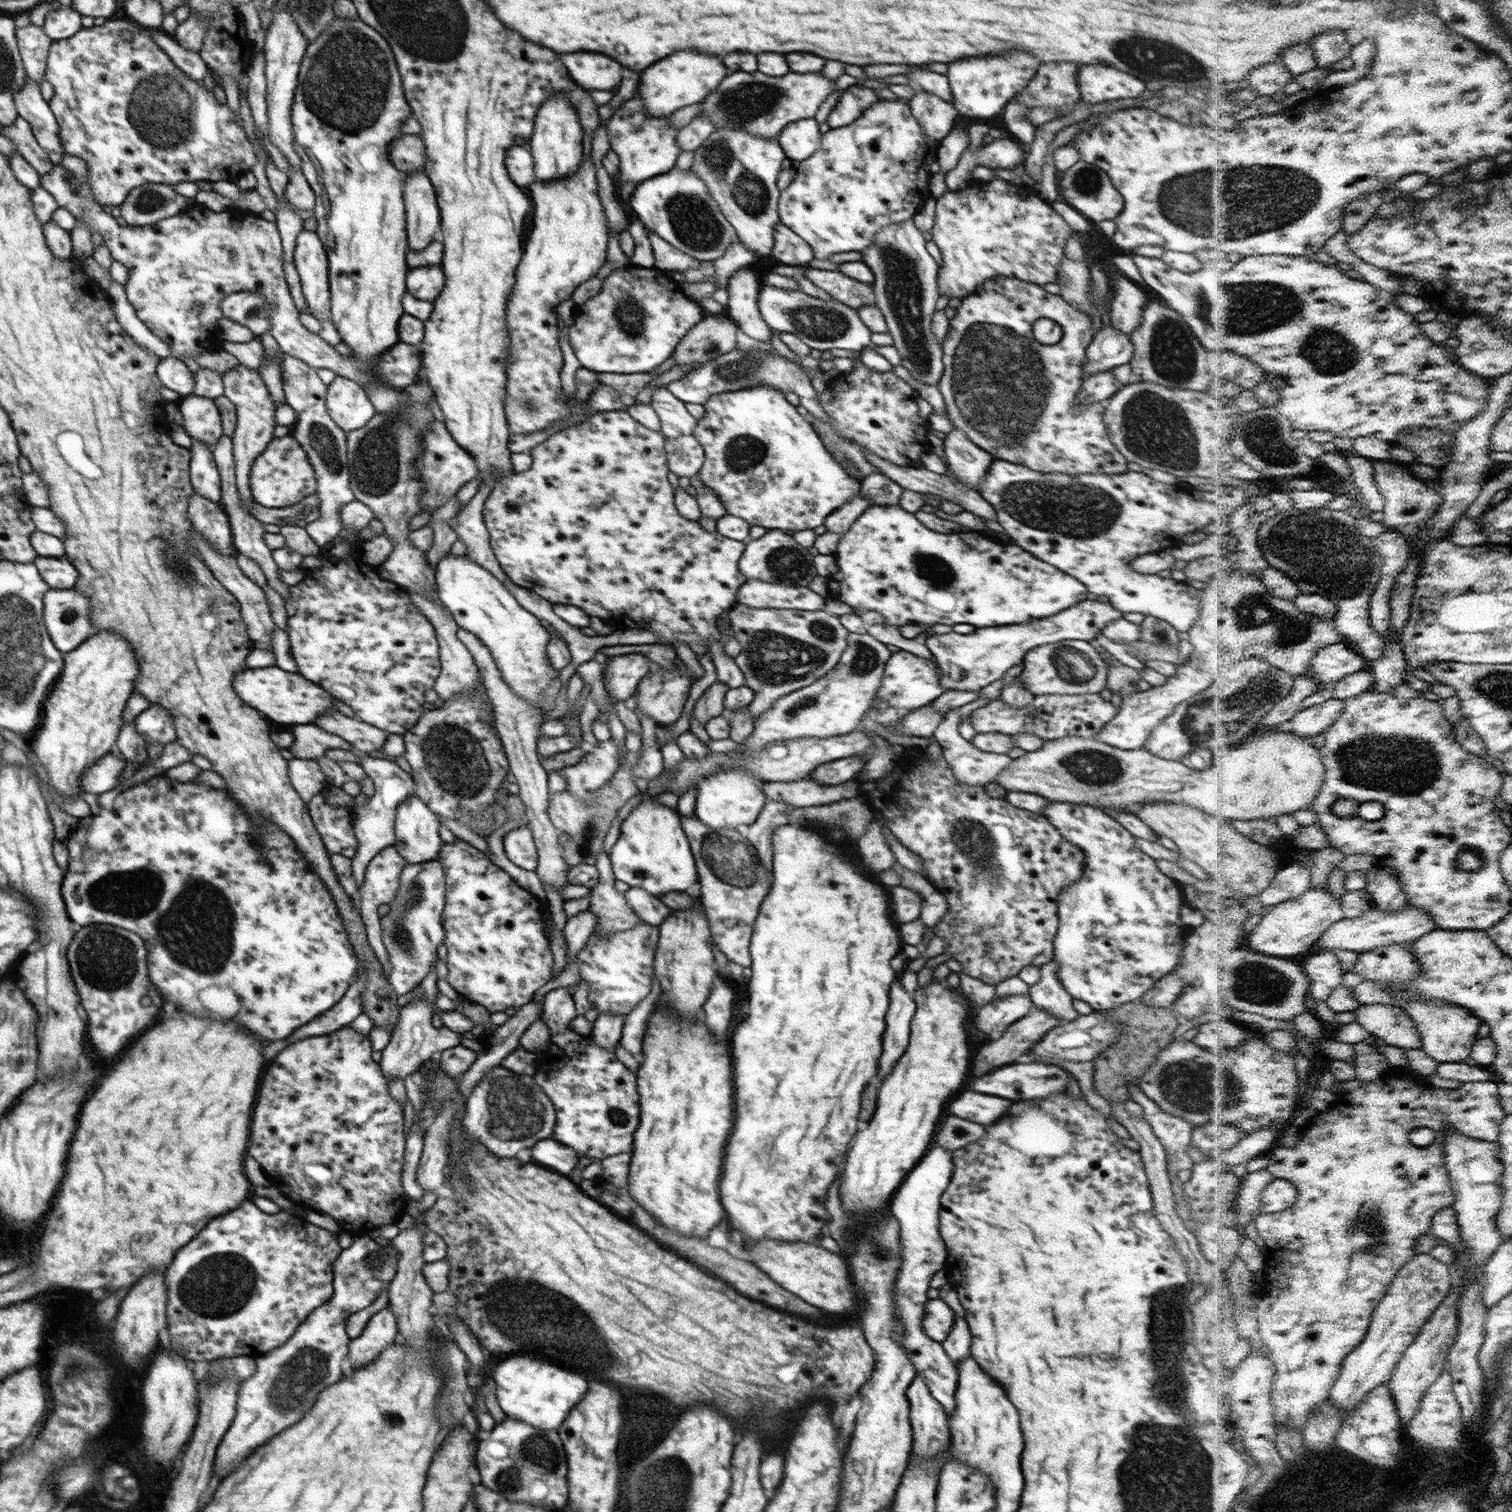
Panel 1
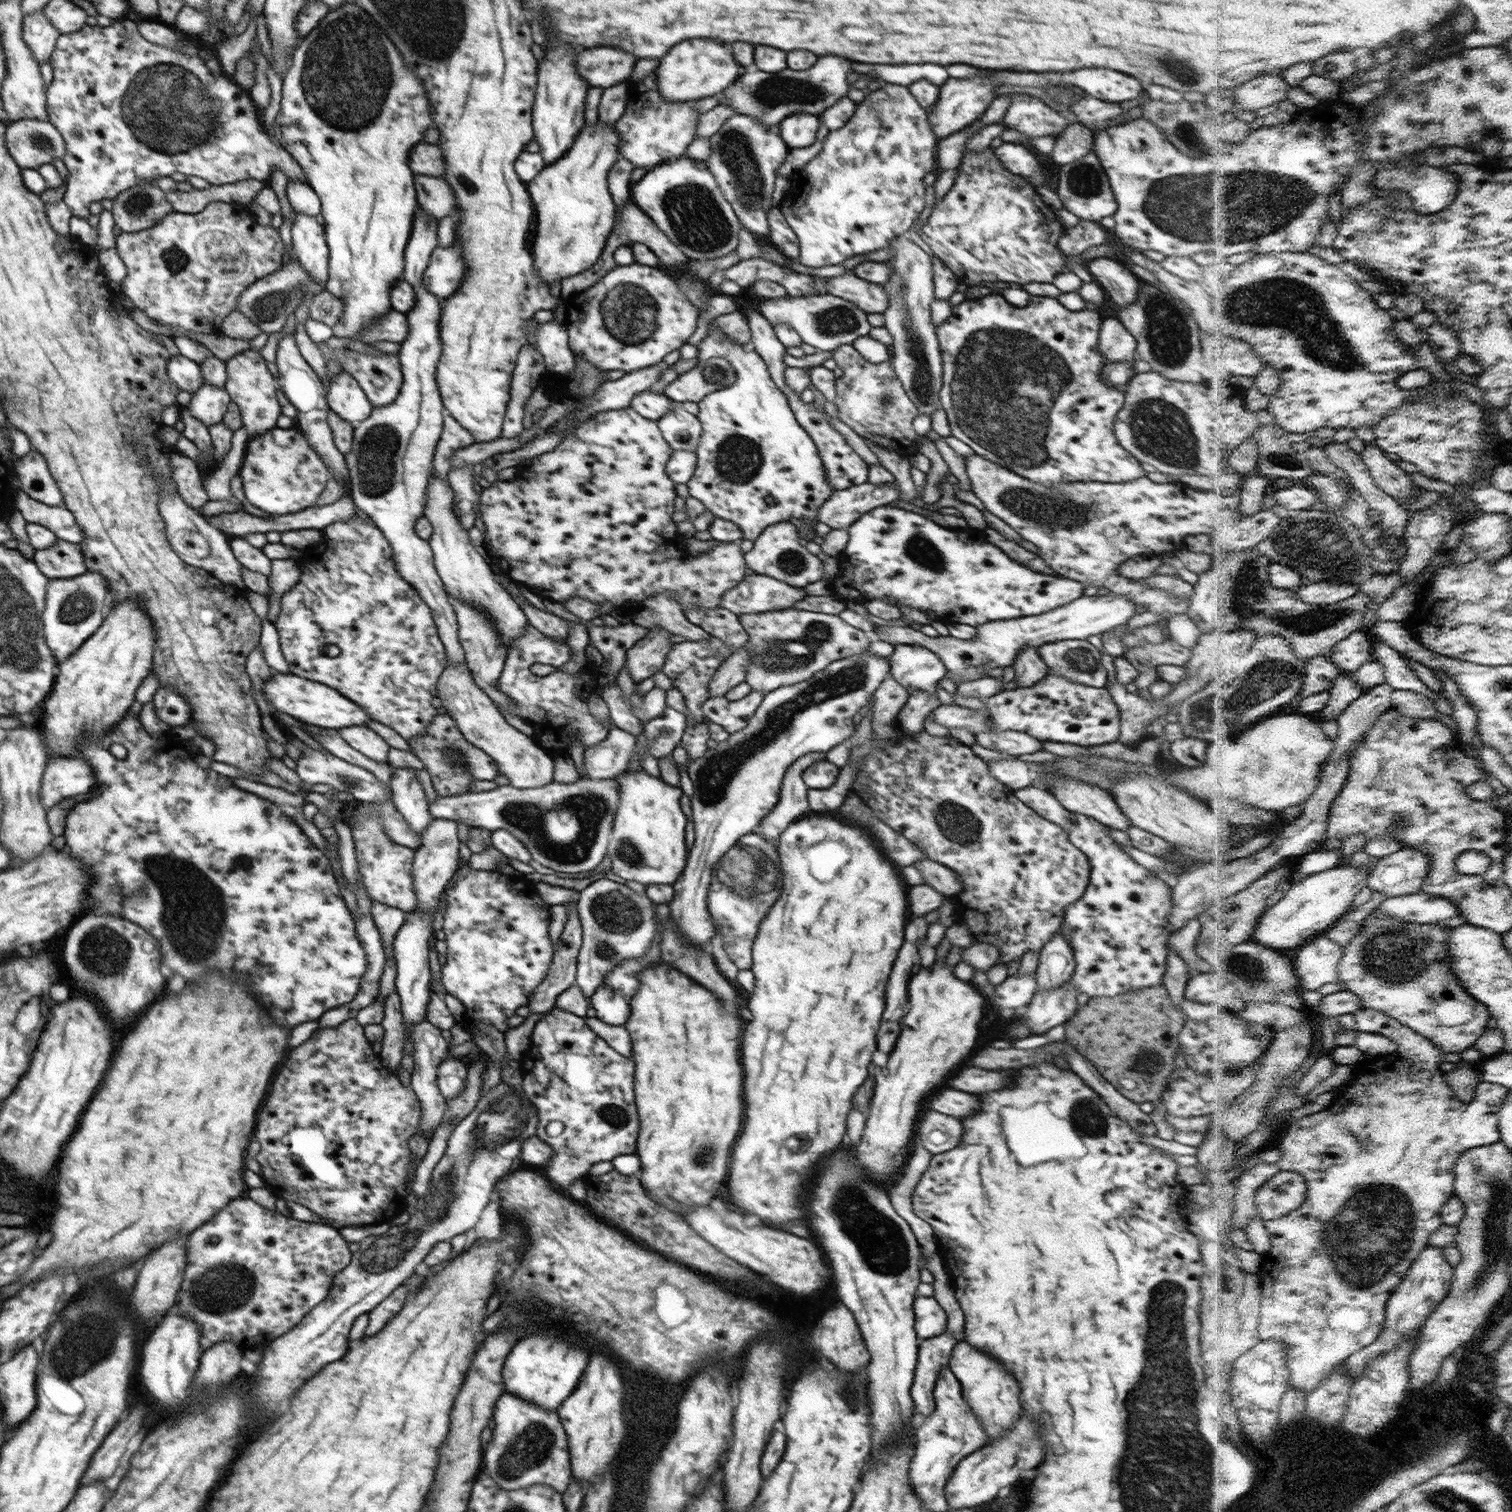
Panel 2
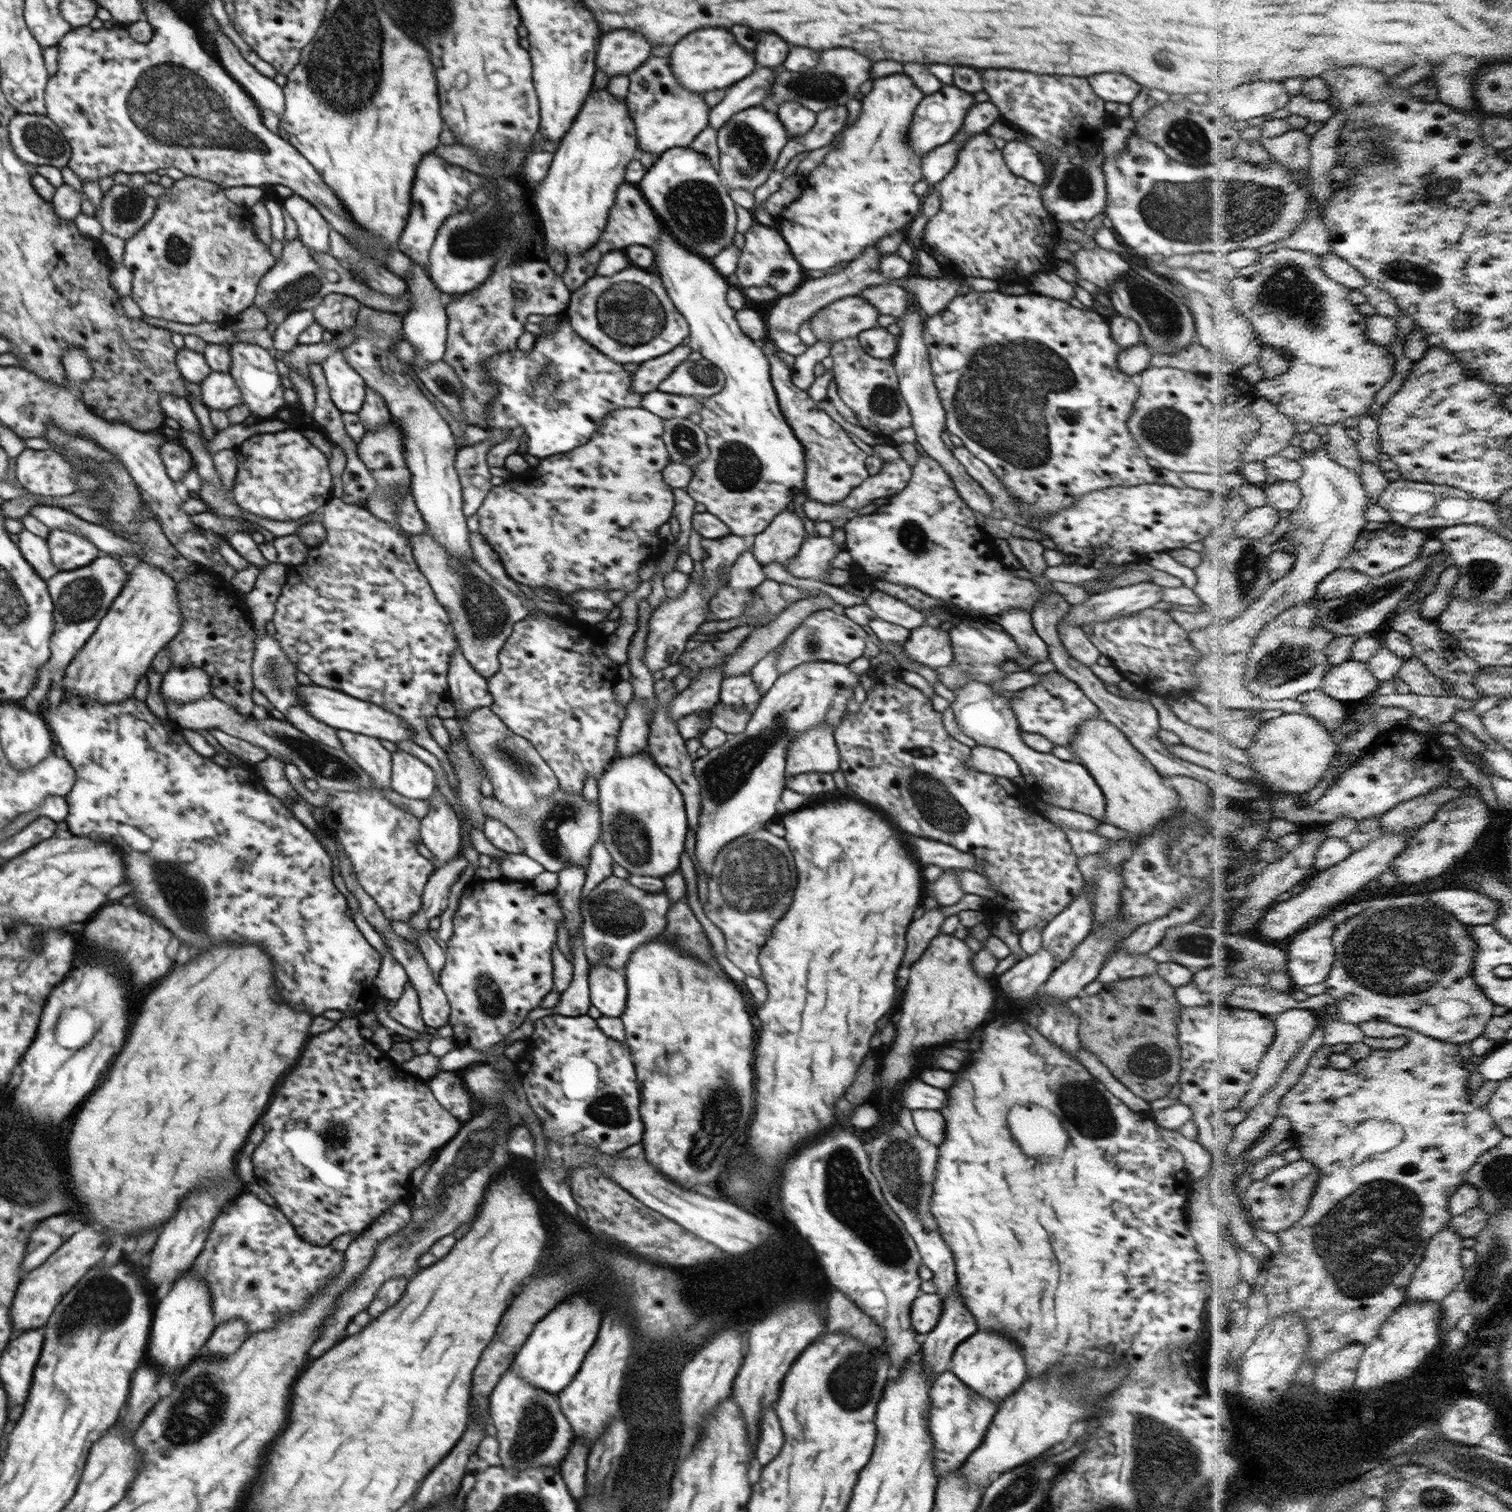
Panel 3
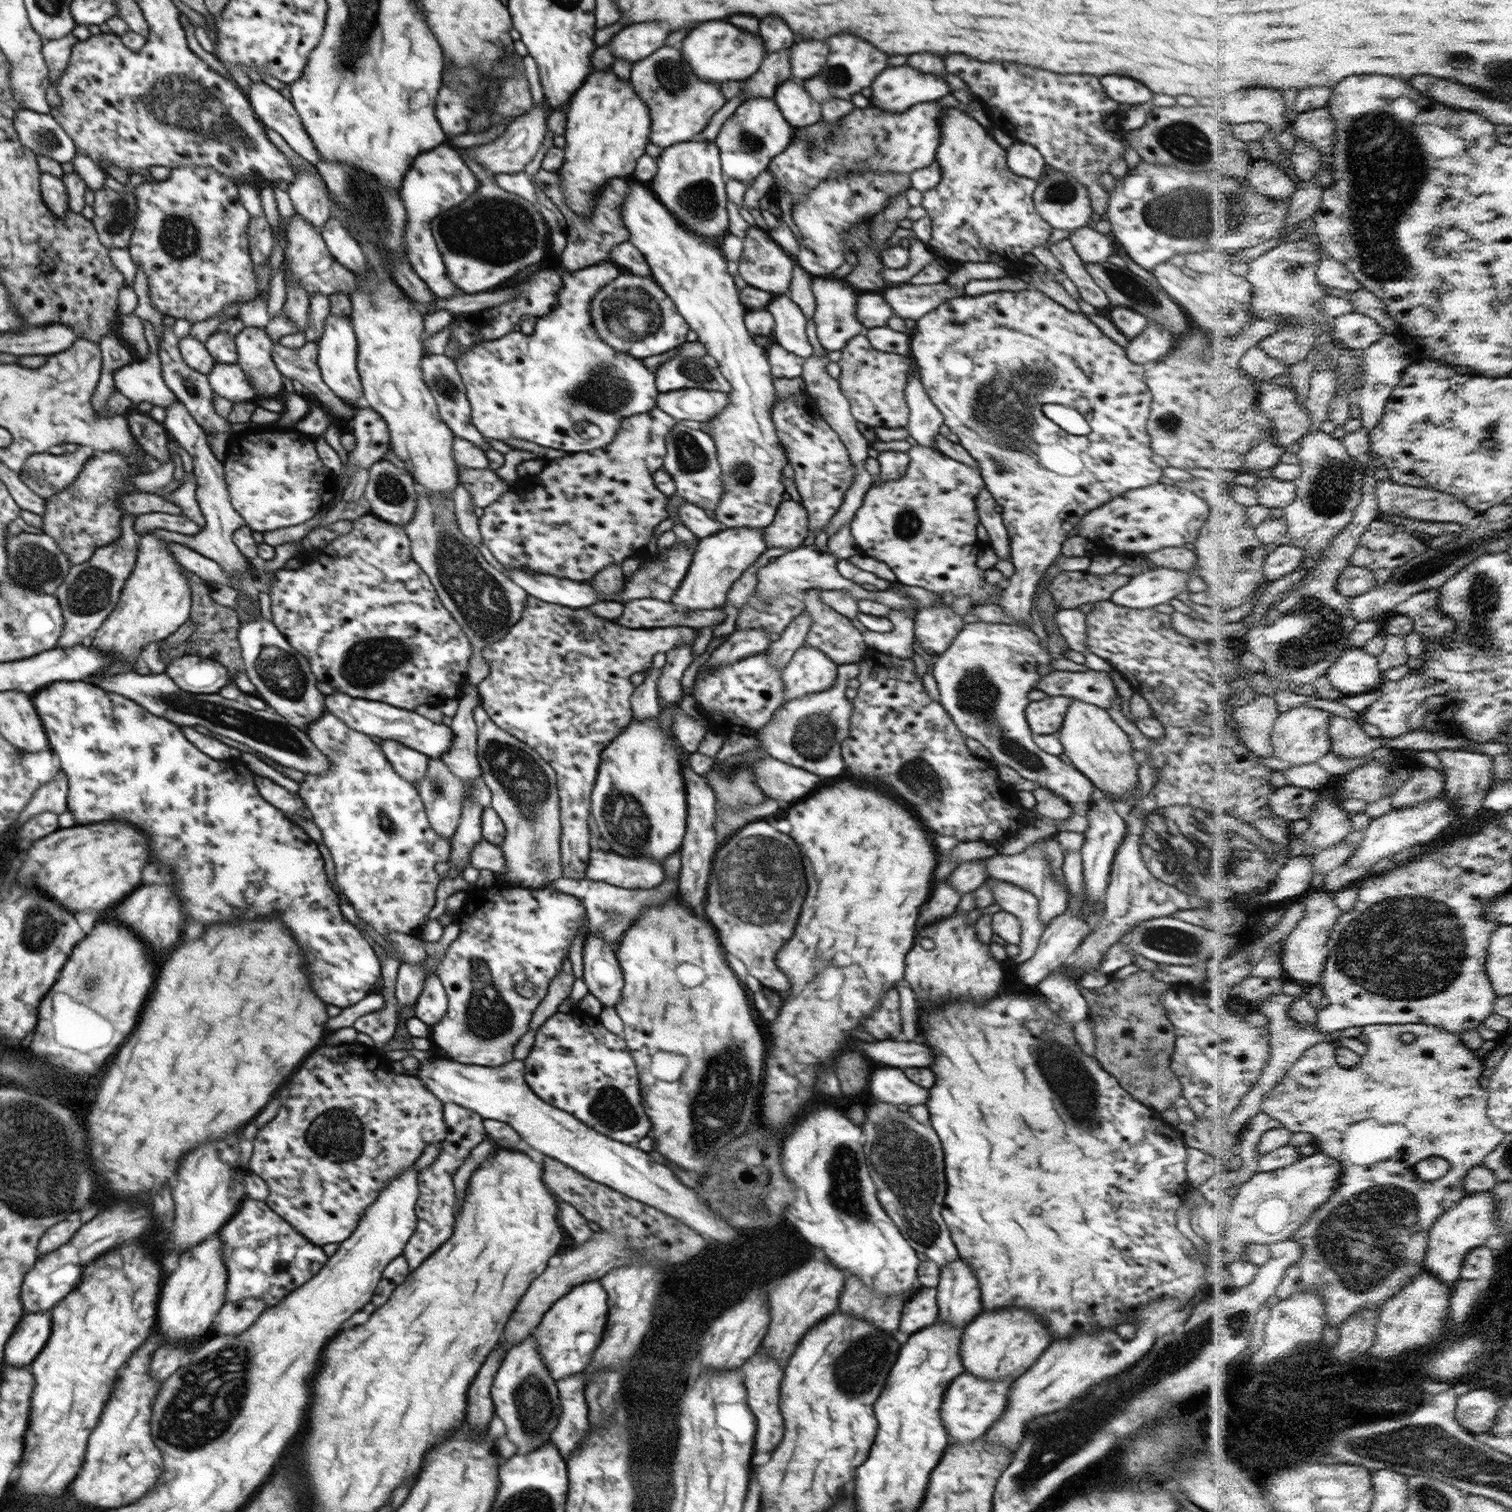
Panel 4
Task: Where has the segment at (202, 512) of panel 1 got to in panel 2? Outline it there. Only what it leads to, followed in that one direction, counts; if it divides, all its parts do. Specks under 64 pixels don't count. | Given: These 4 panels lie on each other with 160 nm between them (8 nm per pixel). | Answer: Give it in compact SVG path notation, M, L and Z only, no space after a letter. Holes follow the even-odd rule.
M176 452L176 455L172 455L172 459L168 461L168 466L171 468L171 477L177 484L177 492L181 499L200 513L201 508L209 501L209 496L196 460Z

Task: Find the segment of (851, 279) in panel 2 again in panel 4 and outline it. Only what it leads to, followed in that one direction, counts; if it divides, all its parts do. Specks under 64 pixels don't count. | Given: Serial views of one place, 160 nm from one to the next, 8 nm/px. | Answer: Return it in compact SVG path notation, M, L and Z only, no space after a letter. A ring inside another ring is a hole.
M906 283L888 287L882 292L881 296L883 296L886 299L886 302L892 307L896 317L917 320L922 318L925 314L928 314L928 312L933 311L939 304L942 304L951 298L964 295L964 290L963 292L959 292L959 290L954 290L951 286L948 286L945 283L920 285Z

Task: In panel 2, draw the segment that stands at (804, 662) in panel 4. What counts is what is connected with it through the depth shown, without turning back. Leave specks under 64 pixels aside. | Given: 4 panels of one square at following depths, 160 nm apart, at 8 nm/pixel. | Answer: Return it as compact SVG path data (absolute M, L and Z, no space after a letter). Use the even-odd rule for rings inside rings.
M868 648L858 655L837 660L804 682L764 695L742 730L730 732L724 742L689 764L688 776L694 785L690 798L695 843L686 869L673 885L674 897L669 903L669 914L678 935L702 949L714 937L707 902L712 867L737 840L752 833L777 805L784 773L795 760L809 752L828 752L854 734L855 714L870 702L889 671L886 657L871 655Z

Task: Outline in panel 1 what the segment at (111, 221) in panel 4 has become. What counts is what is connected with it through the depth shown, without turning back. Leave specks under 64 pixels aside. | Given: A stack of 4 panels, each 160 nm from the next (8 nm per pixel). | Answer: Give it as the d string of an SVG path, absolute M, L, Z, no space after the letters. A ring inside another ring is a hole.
M150 183L130 191L119 207L129 225L144 226L187 210L191 200L194 198L179 194L172 185Z

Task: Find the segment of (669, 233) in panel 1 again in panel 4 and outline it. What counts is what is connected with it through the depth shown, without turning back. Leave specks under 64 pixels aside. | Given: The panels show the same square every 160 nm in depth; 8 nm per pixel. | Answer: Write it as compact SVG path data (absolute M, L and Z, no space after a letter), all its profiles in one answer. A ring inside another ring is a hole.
M696 140L678 143L664 148L656 159L657 173L648 186L685 229L712 239L729 234L725 176L716 144Z

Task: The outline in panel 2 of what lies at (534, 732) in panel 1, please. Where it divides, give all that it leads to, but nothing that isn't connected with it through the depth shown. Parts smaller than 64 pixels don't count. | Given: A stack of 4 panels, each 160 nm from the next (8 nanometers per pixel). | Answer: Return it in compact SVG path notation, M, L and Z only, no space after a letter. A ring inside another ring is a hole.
M447 594L449 603L456 611L458 638L459 643L464 649L467 668L470 670L475 683L496 703L502 706L504 710L513 712L513 704L515 702L500 689L497 688L499 678L505 666L507 657L507 647L503 640L499 637L493 622L487 618L487 614L483 610L479 610L477 606L464 602L459 598L454 598L451 594Z

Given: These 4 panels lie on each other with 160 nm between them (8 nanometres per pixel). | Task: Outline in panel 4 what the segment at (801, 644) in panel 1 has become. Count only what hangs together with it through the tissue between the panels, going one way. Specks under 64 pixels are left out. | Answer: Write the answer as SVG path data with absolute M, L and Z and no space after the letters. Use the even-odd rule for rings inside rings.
M811 588L803 595L804 610L809 612L812 619L811 627L805 636L803 646L813 646L823 652L837 666L860 663L868 646L866 646L863 634L852 625L850 619L844 618L840 613L832 610L819 600L821 588Z

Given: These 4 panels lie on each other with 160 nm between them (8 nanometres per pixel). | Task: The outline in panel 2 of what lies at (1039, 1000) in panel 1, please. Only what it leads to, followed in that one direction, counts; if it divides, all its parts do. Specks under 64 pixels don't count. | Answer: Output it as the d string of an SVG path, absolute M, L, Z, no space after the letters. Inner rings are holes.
M1060 926L1052 941L1046 943L1039 952L1039 963L1035 970L1038 990L1058 988L1071 980L1076 963L1072 947L1064 939L1062 928L1064 926Z

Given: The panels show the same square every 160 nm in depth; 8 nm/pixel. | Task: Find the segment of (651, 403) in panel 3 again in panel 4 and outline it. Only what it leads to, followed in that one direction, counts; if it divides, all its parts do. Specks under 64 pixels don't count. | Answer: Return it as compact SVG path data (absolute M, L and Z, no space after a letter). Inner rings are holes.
M688 388L658 394L656 407L676 421L708 422L730 404L728 394L718 390Z

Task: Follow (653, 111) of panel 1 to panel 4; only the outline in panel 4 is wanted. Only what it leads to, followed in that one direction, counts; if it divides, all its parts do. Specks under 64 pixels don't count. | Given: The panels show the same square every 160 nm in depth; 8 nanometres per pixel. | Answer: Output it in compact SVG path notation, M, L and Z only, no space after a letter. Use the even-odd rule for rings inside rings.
M704 22L698 28L694 28L688 38L682 42L682 56L689 67L698 78L716 84L727 82L727 80L743 81L752 76L766 54L764 42L760 36L754 36L750 32L744 32L736 26L730 26L726 22Z

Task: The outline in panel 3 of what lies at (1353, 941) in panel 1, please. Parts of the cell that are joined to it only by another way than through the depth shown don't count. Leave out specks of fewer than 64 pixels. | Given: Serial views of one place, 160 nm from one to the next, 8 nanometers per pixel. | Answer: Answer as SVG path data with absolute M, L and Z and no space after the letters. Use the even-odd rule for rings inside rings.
M1447 888L1432 892L1430 901L1470 925L1492 924L1502 914L1502 903L1498 899L1482 895L1476 890Z

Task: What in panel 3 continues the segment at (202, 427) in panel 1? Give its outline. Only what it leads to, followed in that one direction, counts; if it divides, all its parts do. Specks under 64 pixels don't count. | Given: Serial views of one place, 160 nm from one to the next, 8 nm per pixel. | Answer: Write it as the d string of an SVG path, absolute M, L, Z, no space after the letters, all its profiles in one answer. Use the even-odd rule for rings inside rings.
M212 371L200 383L202 405L209 411L228 411L242 404L242 392L229 372Z

